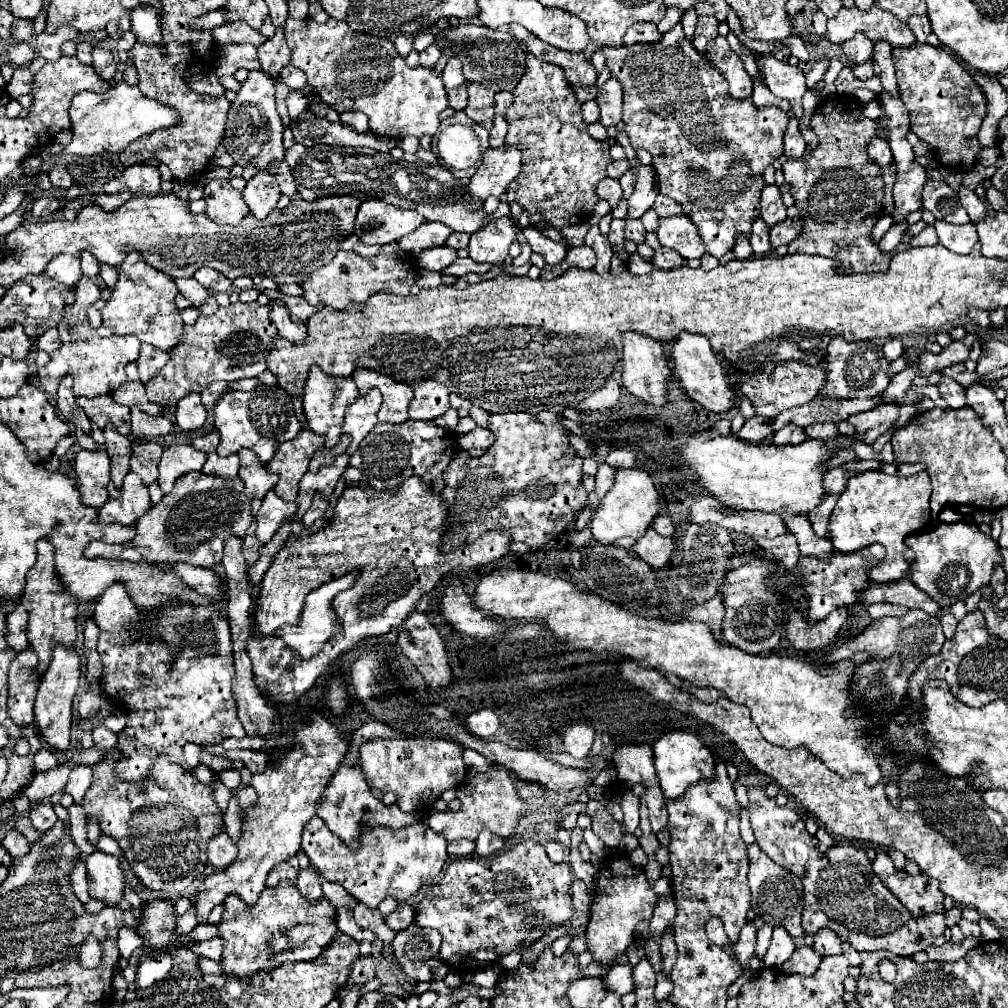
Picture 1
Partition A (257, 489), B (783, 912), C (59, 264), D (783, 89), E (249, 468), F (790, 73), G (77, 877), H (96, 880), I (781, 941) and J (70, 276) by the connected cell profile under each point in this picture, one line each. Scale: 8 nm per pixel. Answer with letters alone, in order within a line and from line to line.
A E
B
C J
D F
G
H
I

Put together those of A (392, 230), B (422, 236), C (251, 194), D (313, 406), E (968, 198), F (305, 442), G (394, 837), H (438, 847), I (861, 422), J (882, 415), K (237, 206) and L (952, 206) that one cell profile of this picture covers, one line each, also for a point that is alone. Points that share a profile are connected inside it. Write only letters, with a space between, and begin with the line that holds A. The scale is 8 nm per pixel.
A
B
C
D
E
F
G H
I J
K
L

